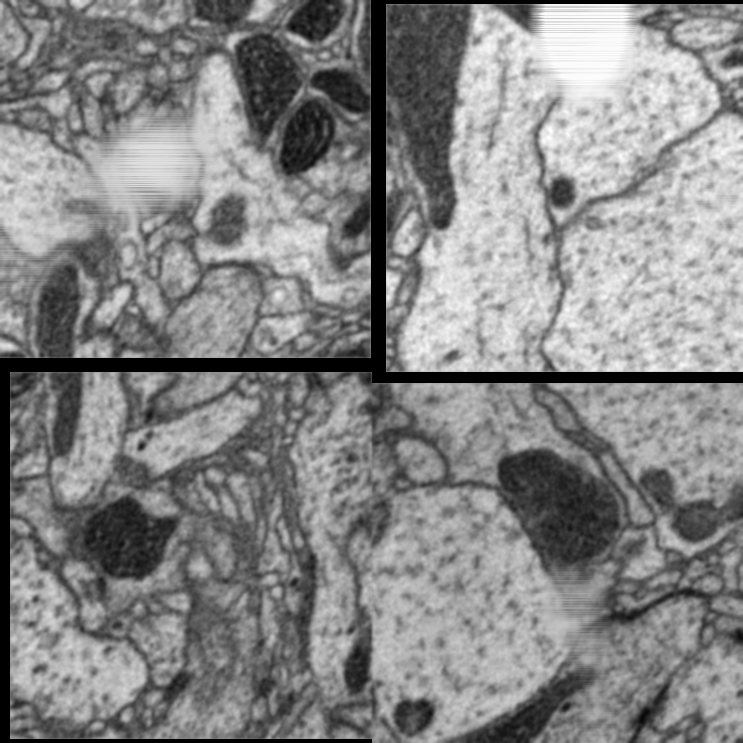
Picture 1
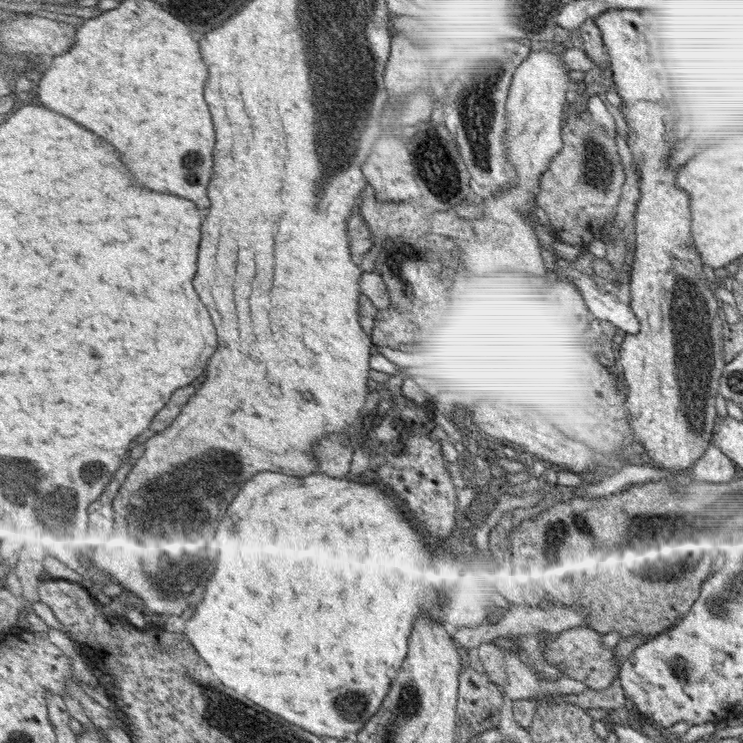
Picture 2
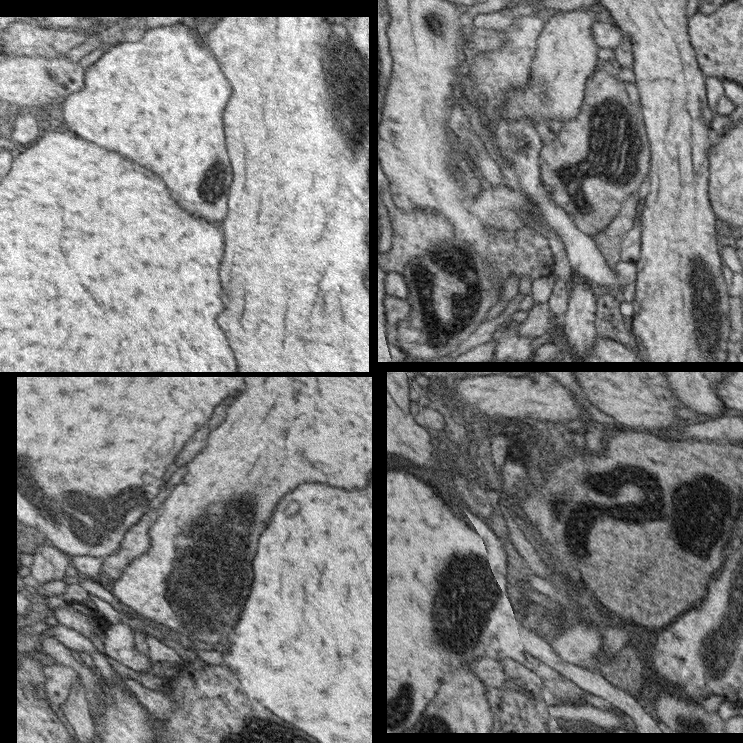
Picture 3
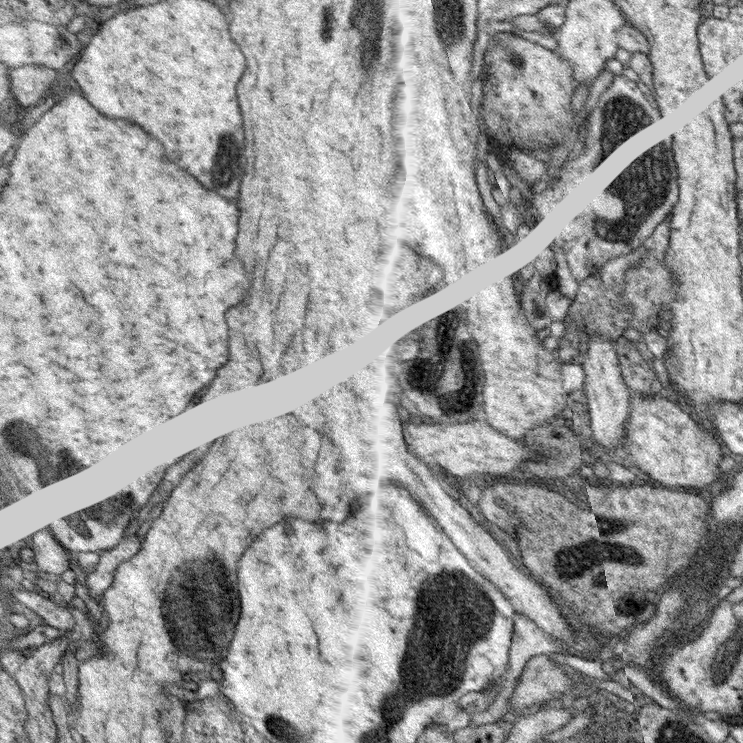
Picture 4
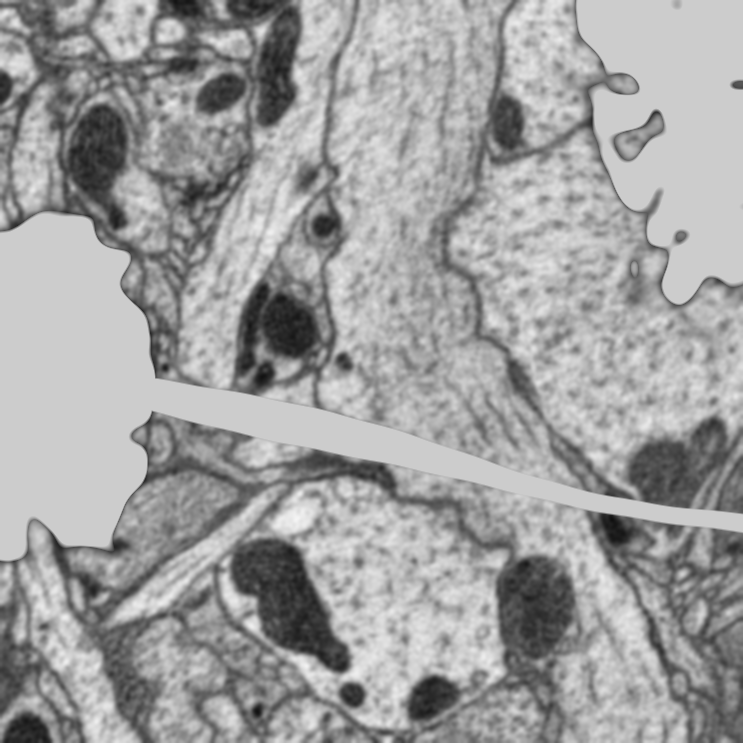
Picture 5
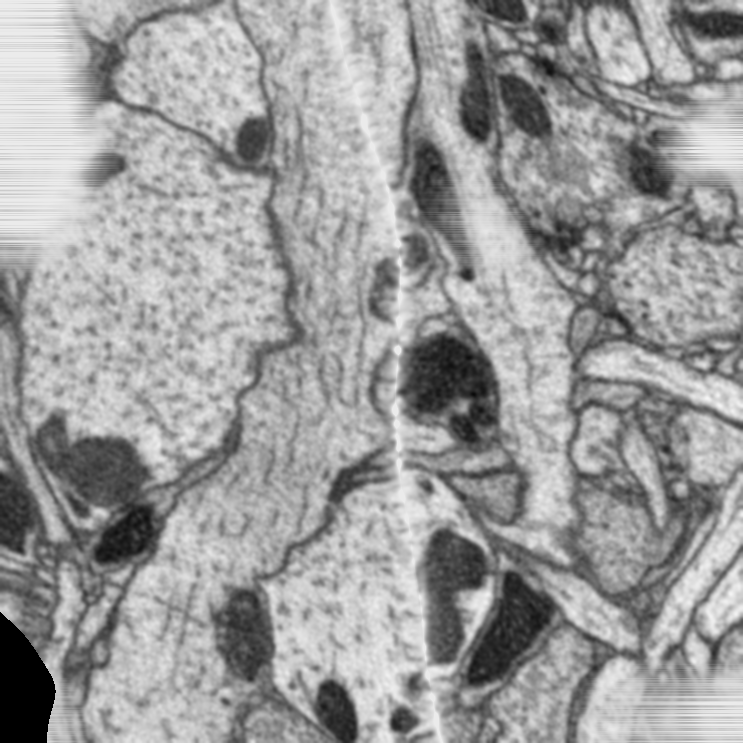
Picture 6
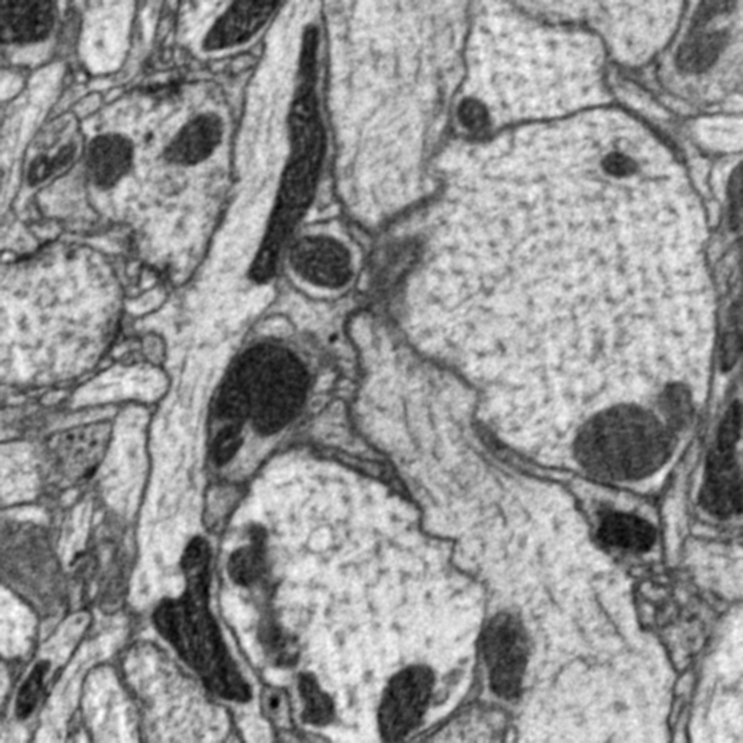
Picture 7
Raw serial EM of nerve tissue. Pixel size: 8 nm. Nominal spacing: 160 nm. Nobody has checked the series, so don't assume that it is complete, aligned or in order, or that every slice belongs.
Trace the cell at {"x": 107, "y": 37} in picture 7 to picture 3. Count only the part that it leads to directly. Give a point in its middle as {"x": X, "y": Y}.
{"x": 567, "y": 59}

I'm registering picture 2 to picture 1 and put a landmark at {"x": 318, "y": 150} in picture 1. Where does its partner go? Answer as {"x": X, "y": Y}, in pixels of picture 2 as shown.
{"x": 417, "y": 164}

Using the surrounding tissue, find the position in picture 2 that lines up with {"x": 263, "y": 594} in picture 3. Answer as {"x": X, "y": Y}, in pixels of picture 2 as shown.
{"x": 240, "y": 582}

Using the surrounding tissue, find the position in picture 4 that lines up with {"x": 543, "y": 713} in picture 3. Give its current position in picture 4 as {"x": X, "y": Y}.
{"x": 511, "y": 740}

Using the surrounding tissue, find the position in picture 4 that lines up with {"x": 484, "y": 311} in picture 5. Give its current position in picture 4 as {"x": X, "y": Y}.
{"x": 233, "y": 349}

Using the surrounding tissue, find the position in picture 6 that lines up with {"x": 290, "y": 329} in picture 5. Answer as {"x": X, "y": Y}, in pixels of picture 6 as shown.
{"x": 415, "y": 364}

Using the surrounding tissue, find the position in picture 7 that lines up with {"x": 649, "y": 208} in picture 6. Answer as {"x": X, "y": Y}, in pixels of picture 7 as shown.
{"x": 90, "y": 219}

